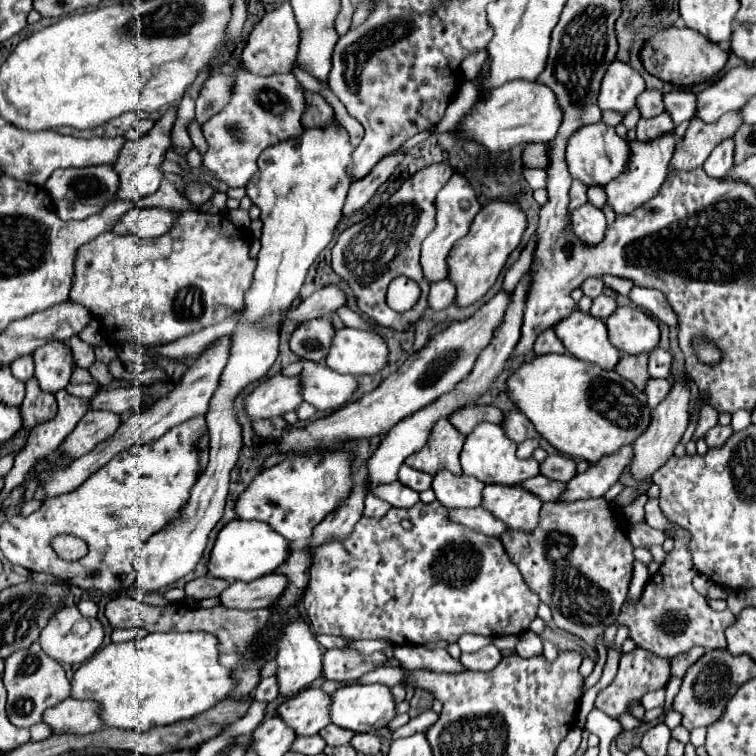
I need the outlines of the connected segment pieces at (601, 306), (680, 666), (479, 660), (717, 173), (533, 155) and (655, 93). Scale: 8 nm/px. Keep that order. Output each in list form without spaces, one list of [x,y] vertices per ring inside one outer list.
[[[601,294],[601,296],[597,296],[597,298],[593,300],[593,306],[591,306],[589,314],[591,314],[591,316],[595,316],[595,318],[605,320],[605,318],[615,310],[615,308],[617,308],[617,302],[615,302],[611,296]]]
[[[691,648],[689,652],[683,652],[681,656],[675,656],[671,660],[671,676],[683,676],[691,664],[695,664],[705,654],[705,648]]]
[[[489,644],[485,648],[481,648],[479,652],[473,652],[473,654],[461,654],[461,664],[467,666],[469,670],[493,670],[493,666],[499,664],[501,660],[501,652],[497,646]]]
[[[725,138],[713,152],[711,156],[705,160],[703,168],[705,172],[709,172],[709,176],[713,178],[721,178],[729,172],[729,168],[733,166],[733,150],[735,150],[735,144],[733,144],[733,138]]]
[[[529,144],[523,152],[523,162],[527,168],[549,168],[547,144]]]
[[[645,90],[639,98],[637,98],[637,106],[641,110],[641,116],[643,118],[653,118],[657,114],[661,114],[665,110],[665,104],[663,104],[663,92],[659,90]]]

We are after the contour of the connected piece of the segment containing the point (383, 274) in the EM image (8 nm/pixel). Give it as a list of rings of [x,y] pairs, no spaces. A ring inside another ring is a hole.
[[[431,164],[419,170],[383,206],[379,206],[379,210],[371,218],[365,218],[343,230],[333,246],[333,270],[349,284],[349,288],[357,296],[359,310],[381,326],[405,330],[427,310],[429,284],[423,278],[419,266],[419,250],[423,238],[435,228],[435,196],[451,176],[453,170],[447,164]],[[397,276],[407,276],[421,288],[417,304],[407,312],[395,312],[385,302],[387,286]]]

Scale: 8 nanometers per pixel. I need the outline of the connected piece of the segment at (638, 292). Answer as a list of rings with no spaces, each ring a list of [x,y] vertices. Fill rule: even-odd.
[[[635,286],[629,294],[631,302],[647,312],[651,312],[657,320],[661,320],[667,326],[677,326],[677,316],[671,310],[669,302],[667,302],[664,294],[656,289],[639,288]]]

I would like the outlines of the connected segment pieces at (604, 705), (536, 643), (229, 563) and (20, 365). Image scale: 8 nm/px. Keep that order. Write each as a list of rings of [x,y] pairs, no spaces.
[[[635,648],[633,652],[629,654],[623,654],[621,656],[621,662],[619,662],[619,672],[615,676],[615,680],[599,692],[597,700],[595,700],[595,708],[603,710],[607,716],[611,718],[619,718],[621,714],[627,714],[629,712],[629,706],[633,702],[641,702],[641,698],[655,690],[655,688],[661,688],[665,686],[665,682],[669,680],[669,658],[661,658],[661,656],[653,656],[651,652],[645,652],[641,648]]]
[[[527,630],[519,638],[515,652],[519,656],[539,656],[539,654],[543,654],[543,642],[541,642],[541,638],[537,634],[533,634],[531,630]]]
[[[231,520],[229,524],[223,526],[223,530],[215,540],[211,560],[209,560],[209,576],[223,578],[227,582],[235,582],[235,580],[251,582],[279,568],[289,558],[289,552],[291,552],[289,542],[277,532],[273,532],[269,524]]]
[[[23,356],[23,358],[15,360],[15,364],[11,364],[11,372],[21,382],[27,382],[33,376],[33,360],[31,360],[31,356]]]

